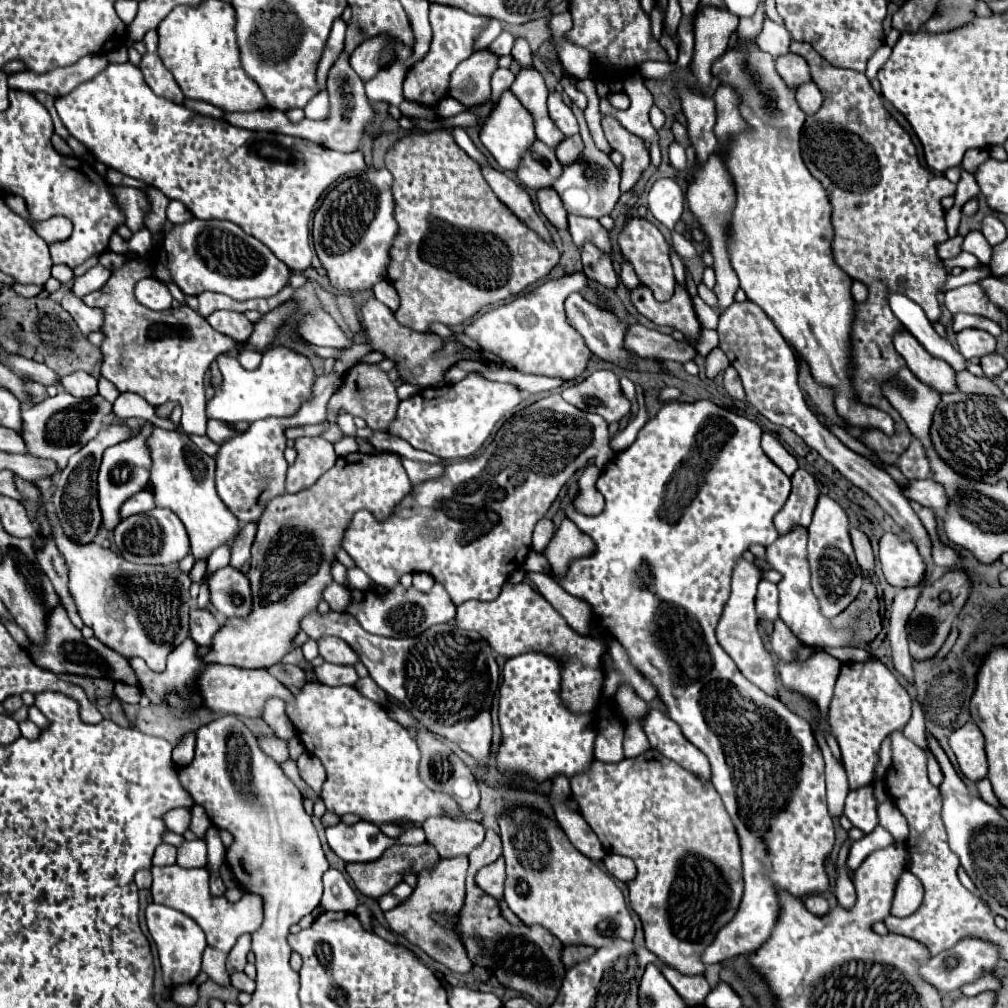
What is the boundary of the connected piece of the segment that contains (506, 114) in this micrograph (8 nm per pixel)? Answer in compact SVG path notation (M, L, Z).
M505 90L505 94L501 94L499 102L493 106L491 114L485 118L485 122L481 124L479 130L479 138L485 144L485 148L491 152L491 156L499 162L499 166L503 170L513 172L517 168L517 162L521 158L521 154L529 148L529 140L535 140L535 132L533 132L533 116L525 110L525 106L513 96L513 92Z

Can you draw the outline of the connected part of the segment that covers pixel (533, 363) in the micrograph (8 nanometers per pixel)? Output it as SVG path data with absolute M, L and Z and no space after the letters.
M583 272L559 280L549 280L535 290L515 298L513 302L477 316L465 328L465 334L497 356L513 362L521 372L563 376L567 382L571 382L587 368L591 350L585 346L585 342L581 342L581 336L567 326L563 302L571 292L581 292L585 288L589 288L589 282Z

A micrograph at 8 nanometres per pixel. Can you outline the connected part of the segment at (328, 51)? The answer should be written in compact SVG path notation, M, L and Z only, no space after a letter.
M337 18L335 24L333 24L333 30L329 34L329 40L327 40L327 46L325 46L325 52L321 56L321 62L319 62L319 70L317 70L317 82L321 86L325 86L325 78L327 78L327 70L333 66L333 60L339 58L341 50L343 50L343 42L345 42L345 28L347 24Z

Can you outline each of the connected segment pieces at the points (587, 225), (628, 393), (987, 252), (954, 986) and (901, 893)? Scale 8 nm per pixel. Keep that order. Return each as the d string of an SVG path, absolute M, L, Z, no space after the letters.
M569 214L569 232L573 236L573 242L581 248L585 240L593 240L597 246L601 246L607 254L611 254L611 242L609 242L609 234L607 230L595 220L595 218L587 218L587 216L575 216Z
M622 377L620 379L620 386L621 386L621 389L623 390L625 396L632 403L631 415L630 415L630 421L631 421L636 416L638 409L639 409L638 403L637 403L637 398L636 398L635 384L633 384L633 382L631 382L631 380L628 379L627 377Z
M969 232L965 236L965 242L962 243L961 249L975 254L981 264L989 264L989 260L991 260L991 246L981 232Z
M965 938L957 946L953 946L945 952L937 954L935 958L927 960L925 966L919 968L919 976L927 984L935 986L939 992L951 992L951 990L959 990L961 984L975 982L977 978L981 978L981 974L995 970L997 960L999 960L999 954L997 954L995 946L989 946L989 942L981 942L979 938Z
M903 870L897 886L895 886L895 894L893 894L893 904L891 904L891 916L909 916L917 910L917 906L921 904L921 882L917 882L917 878L913 878L913 874L909 874L909 870Z

